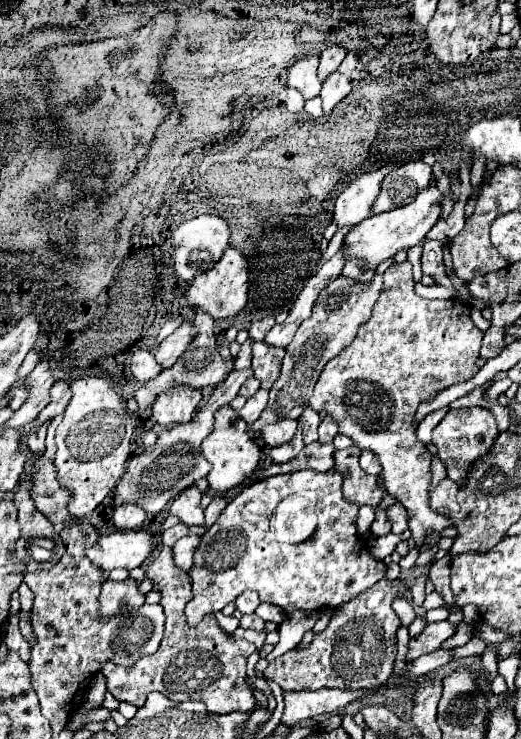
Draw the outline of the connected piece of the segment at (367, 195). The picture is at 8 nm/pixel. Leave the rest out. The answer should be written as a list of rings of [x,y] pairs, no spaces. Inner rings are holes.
[[[385,164],[377,170],[365,172],[355,178],[335,200],[335,214],[333,220],[343,226],[355,226],[363,222],[371,214],[371,206],[379,194],[383,178],[395,168],[397,164]]]

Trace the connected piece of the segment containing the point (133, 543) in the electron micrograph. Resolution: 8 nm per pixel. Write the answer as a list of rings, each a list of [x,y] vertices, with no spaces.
[[[127,530],[101,536],[97,546],[87,550],[87,558],[103,572],[113,568],[133,570],[153,552],[153,534],[147,530]]]

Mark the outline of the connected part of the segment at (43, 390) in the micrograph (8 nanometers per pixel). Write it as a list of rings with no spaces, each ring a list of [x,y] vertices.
[[[41,360],[37,364],[37,368],[27,376],[27,386],[29,386],[29,400],[11,416],[11,422],[7,422],[7,426],[17,428],[23,432],[23,426],[27,426],[29,422],[33,422],[37,418],[37,414],[49,404],[49,390],[51,386],[57,382],[57,378],[53,378],[53,368],[49,362]]]

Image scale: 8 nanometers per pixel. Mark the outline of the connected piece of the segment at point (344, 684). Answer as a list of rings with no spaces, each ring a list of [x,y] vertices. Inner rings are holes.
[[[381,578],[375,586],[339,606],[329,626],[315,634],[309,646],[291,650],[269,662],[269,666],[263,670],[263,676],[277,682],[283,690],[341,688],[381,694],[387,678],[393,674],[393,660],[397,654],[399,618],[393,612],[391,602],[397,596],[403,596],[405,590],[407,588],[403,580]]]

